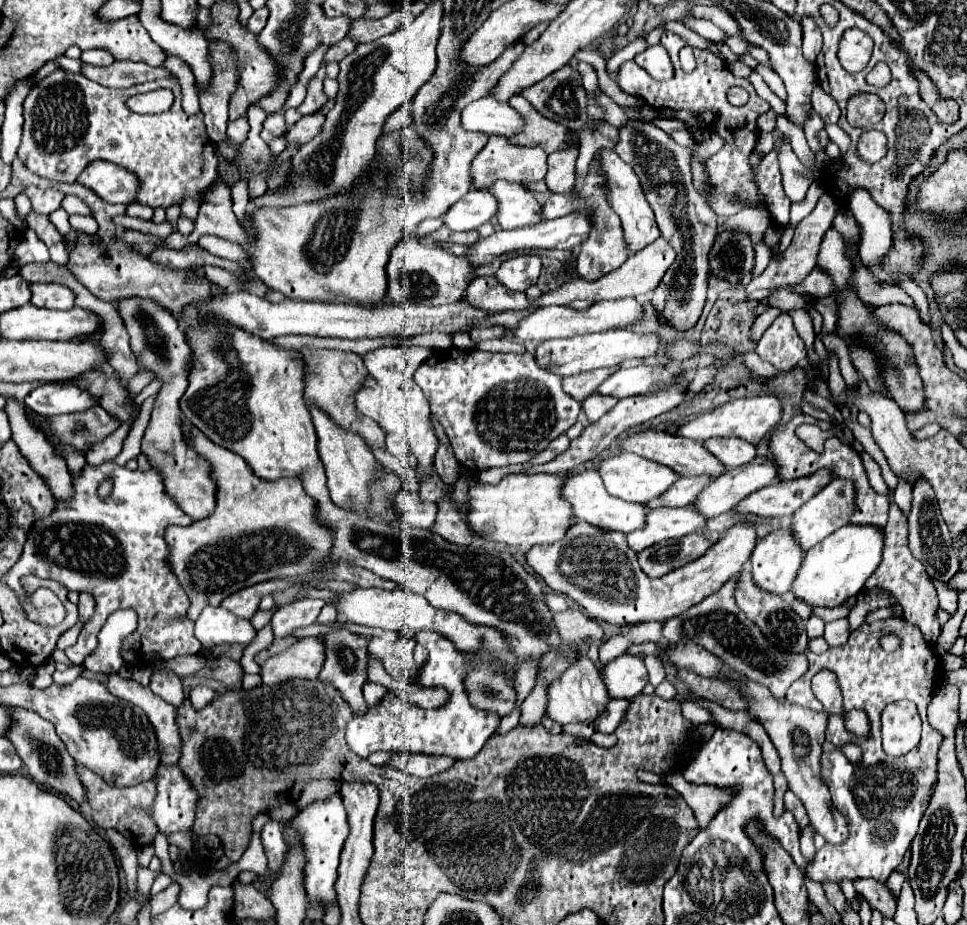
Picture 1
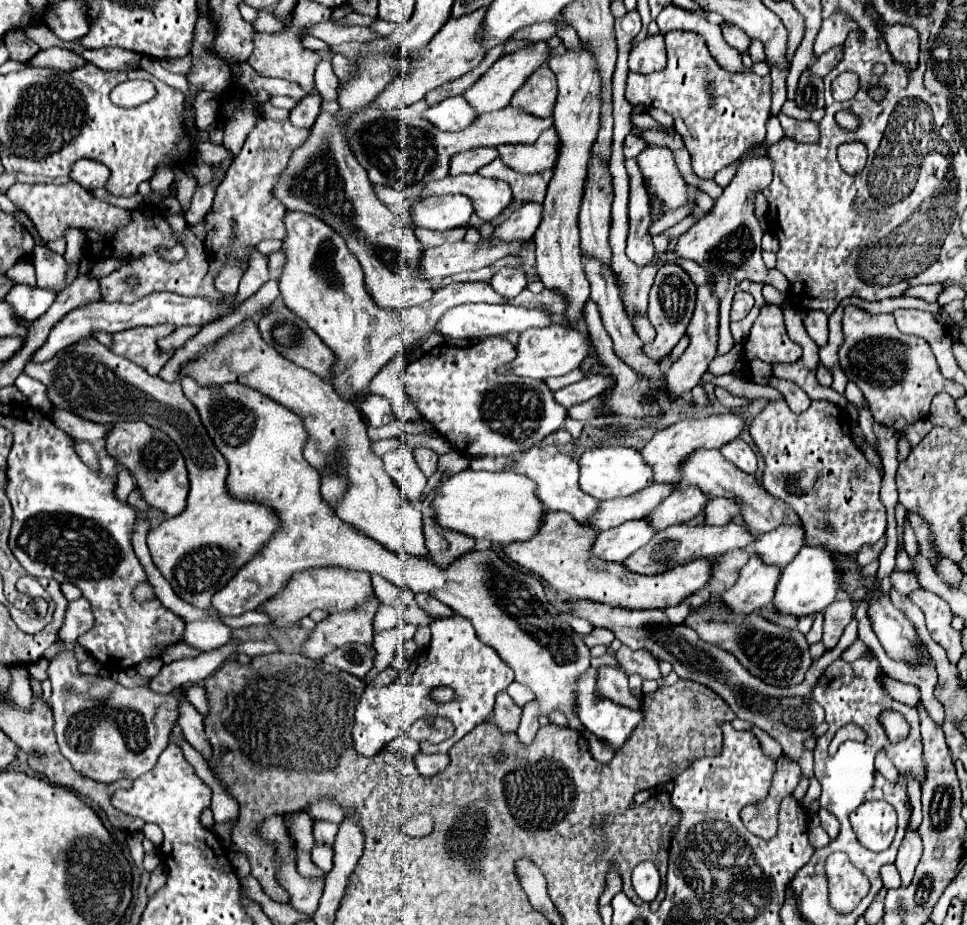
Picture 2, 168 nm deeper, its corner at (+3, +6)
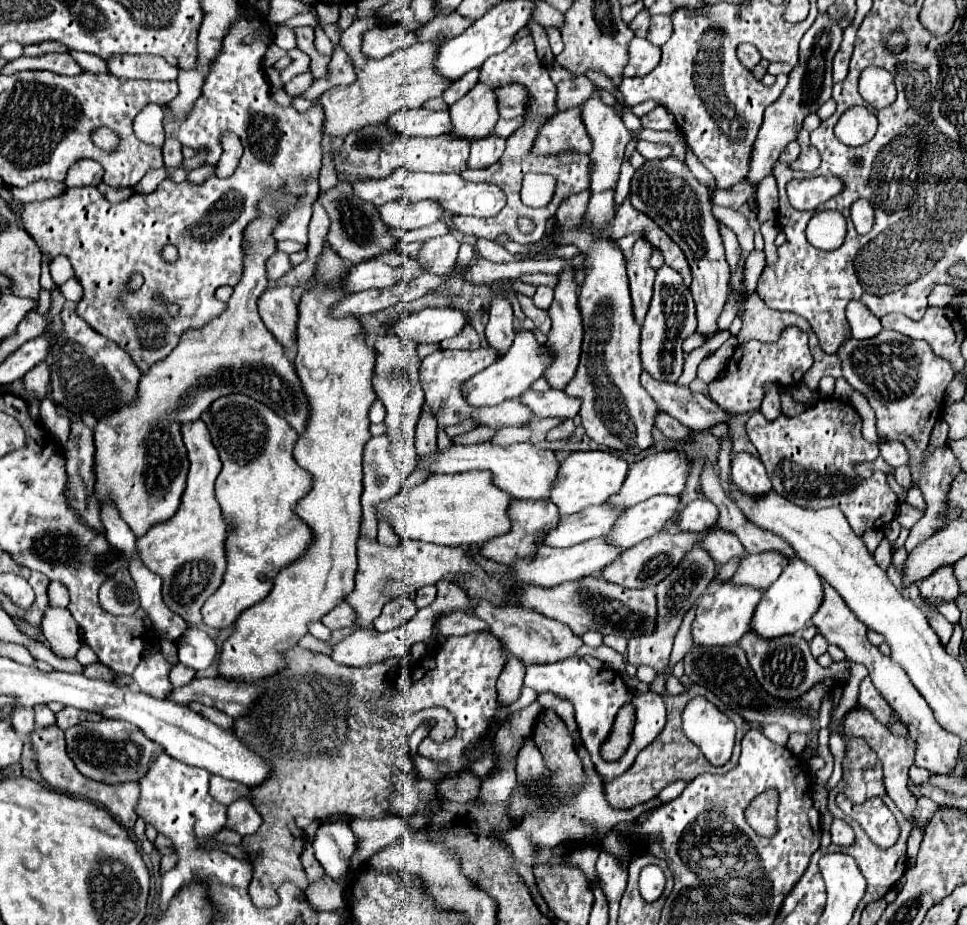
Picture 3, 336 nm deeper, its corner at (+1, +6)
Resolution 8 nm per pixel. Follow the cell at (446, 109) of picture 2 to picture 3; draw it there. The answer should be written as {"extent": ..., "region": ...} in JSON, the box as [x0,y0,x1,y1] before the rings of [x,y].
{"extent":[388,108,452,136],"region":[[[412,108],[400,110],[388,118],[390,128],[398,134],[408,136],[440,136],[452,130],[450,110],[426,110],[426,108]]]}

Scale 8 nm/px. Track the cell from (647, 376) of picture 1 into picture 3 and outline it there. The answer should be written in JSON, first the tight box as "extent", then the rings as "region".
{"extent":[520,390,580,418],"region":[[[528,390],[520,396],[524,404],[538,416],[538,418],[550,418],[550,416],[562,416],[562,418],[574,418],[580,412],[580,398],[568,396],[564,390],[548,390],[548,392],[534,392]]]}

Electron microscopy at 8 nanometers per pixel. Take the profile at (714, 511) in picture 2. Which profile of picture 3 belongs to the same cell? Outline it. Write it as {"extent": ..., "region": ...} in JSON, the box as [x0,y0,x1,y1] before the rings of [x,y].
{"extent":[678,500,718,532],"region":[[[710,500],[690,502],[678,516],[678,526],[682,532],[702,532],[714,526],[718,520],[718,508]]]}

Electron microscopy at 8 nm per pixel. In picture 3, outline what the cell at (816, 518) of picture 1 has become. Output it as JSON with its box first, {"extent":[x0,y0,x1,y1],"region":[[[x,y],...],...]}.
{"extent":[732,552,790,588],"region":[[[762,552],[754,556],[744,556],[732,582],[750,584],[754,588],[768,588],[790,562],[782,552]]]}

